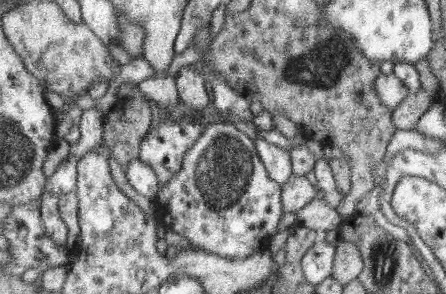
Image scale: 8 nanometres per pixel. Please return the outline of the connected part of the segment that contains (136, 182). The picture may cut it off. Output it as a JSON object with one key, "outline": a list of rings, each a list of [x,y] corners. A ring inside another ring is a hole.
{"outline":[[[142,158],[131,160],[124,171],[129,184],[138,193],[152,201],[160,194],[162,184],[157,171]]]}

